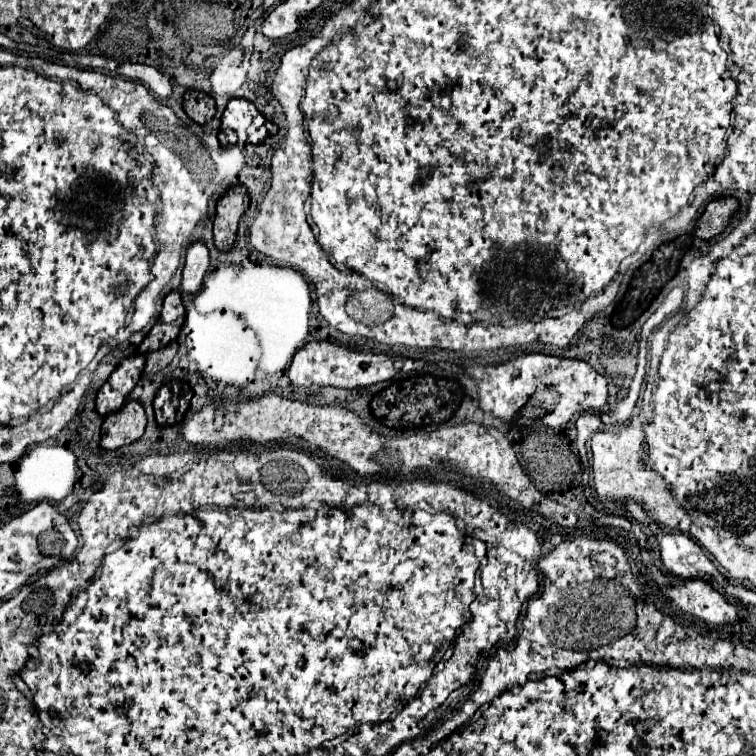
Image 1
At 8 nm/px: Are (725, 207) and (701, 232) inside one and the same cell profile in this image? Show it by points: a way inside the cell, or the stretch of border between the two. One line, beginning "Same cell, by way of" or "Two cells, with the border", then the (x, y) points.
Same cell, by way of (709, 221)

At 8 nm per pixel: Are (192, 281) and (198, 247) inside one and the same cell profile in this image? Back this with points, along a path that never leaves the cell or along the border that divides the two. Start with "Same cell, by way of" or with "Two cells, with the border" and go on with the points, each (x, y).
Same cell, by way of (195, 264)

